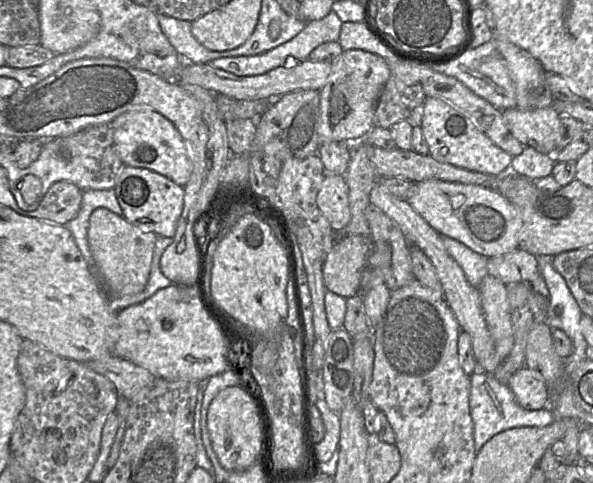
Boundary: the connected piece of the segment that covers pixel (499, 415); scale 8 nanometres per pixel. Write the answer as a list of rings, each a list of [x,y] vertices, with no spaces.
[[[477,370],[470,376],[470,414],[474,429],[474,446],[478,453],[485,443],[496,434],[519,427],[546,427],[551,425],[555,416],[550,408],[526,410],[522,408],[508,385],[500,383],[493,375]]]

